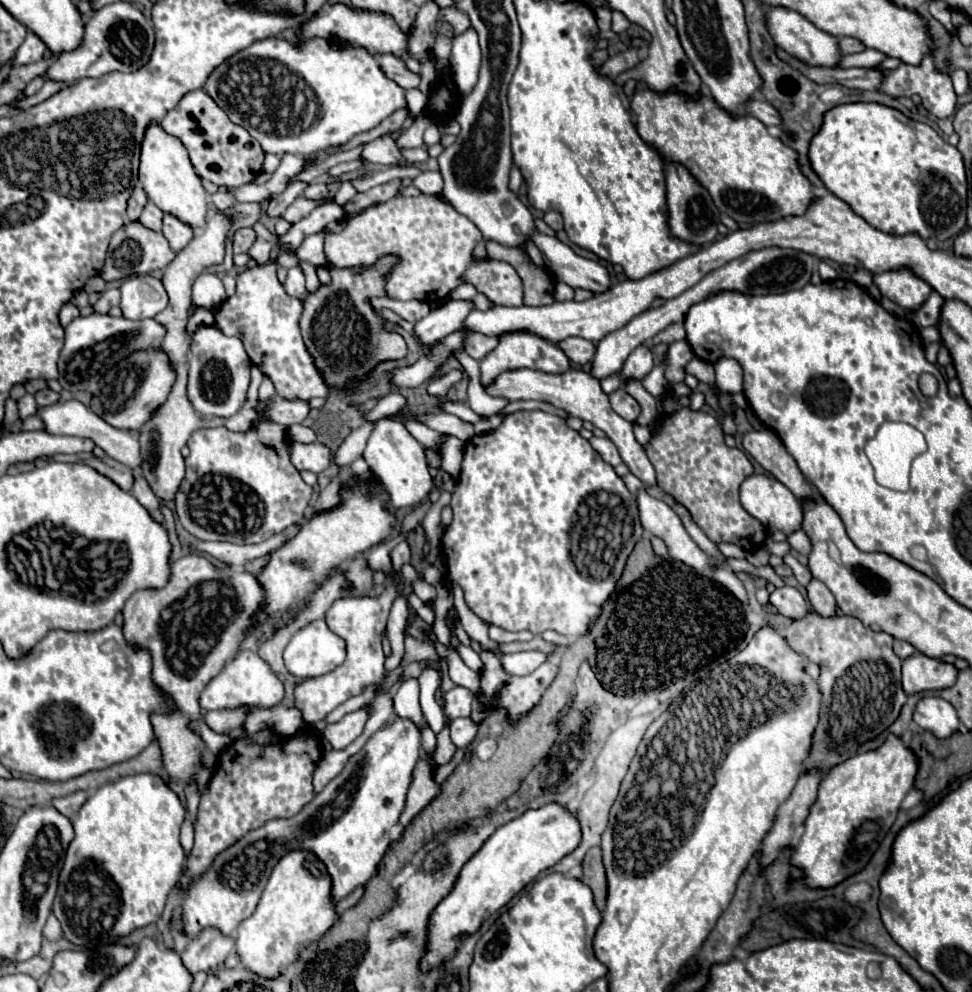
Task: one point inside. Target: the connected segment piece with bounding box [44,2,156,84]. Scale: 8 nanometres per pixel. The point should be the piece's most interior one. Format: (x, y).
(119, 38)

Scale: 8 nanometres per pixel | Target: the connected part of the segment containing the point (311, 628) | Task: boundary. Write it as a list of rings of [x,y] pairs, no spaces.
[[[314,620],[304,626],[284,650],[286,668],[296,678],[326,674],[340,666],[344,658],[344,640],[328,628],[326,620]]]

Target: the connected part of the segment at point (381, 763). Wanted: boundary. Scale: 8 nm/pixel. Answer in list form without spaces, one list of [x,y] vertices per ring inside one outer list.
[[[396,718],[394,722],[386,724],[378,732],[370,736],[370,740],[364,744],[364,748],[348,760],[344,770],[320,792],[314,796],[310,804],[306,804],[296,816],[282,818],[282,820],[270,820],[264,826],[248,832],[244,838],[240,838],[236,844],[220,852],[212,866],[196,876],[192,884],[188,886],[188,892],[184,896],[184,902],[180,906],[180,920],[182,920],[182,934],[186,938],[198,936],[204,928],[220,928],[224,936],[234,936],[236,928],[242,920],[252,916],[252,912],[258,906],[260,894],[268,882],[268,876],[276,862],[294,848],[304,848],[314,852],[328,868],[328,874],[332,881],[331,895],[336,902],[352,894],[358,886],[366,884],[372,874],[378,868],[378,862],[382,860],[384,852],[390,846],[390,830],[398,822],[398,816],[404,808],[406,790],[412,778],[412,768],[416,766],[416,760],[420,756],[420,732],[410,720]]]

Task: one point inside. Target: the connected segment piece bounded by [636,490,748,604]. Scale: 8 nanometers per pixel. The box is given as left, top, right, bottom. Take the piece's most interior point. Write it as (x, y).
(657, 517)

